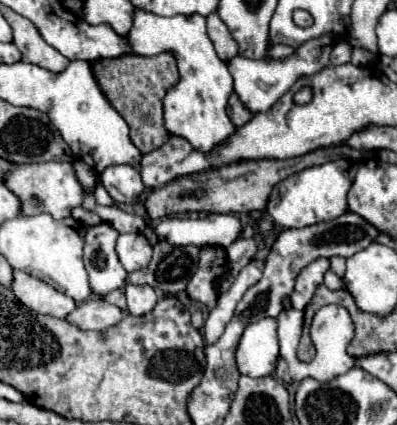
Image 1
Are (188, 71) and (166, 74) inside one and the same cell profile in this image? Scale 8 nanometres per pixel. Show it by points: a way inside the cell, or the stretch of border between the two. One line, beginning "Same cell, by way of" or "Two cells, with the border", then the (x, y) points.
Two cells, with the border (131, 53), (136, 54), (136, 56), (146, 57), (171, 53), (176, 58), (178, 82), (167, 90), (162, 101), (164, 125), (170, 134)

